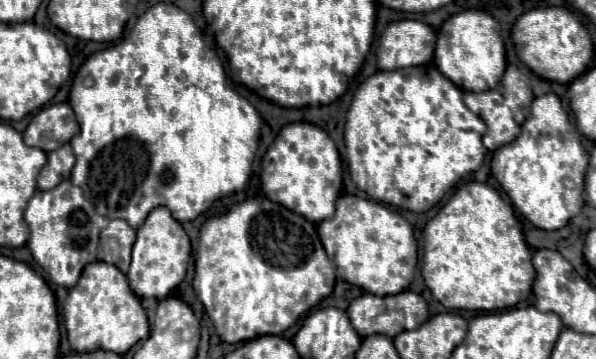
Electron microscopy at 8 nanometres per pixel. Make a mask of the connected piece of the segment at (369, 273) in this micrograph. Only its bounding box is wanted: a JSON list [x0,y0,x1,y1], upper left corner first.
[319,196,417,296]

